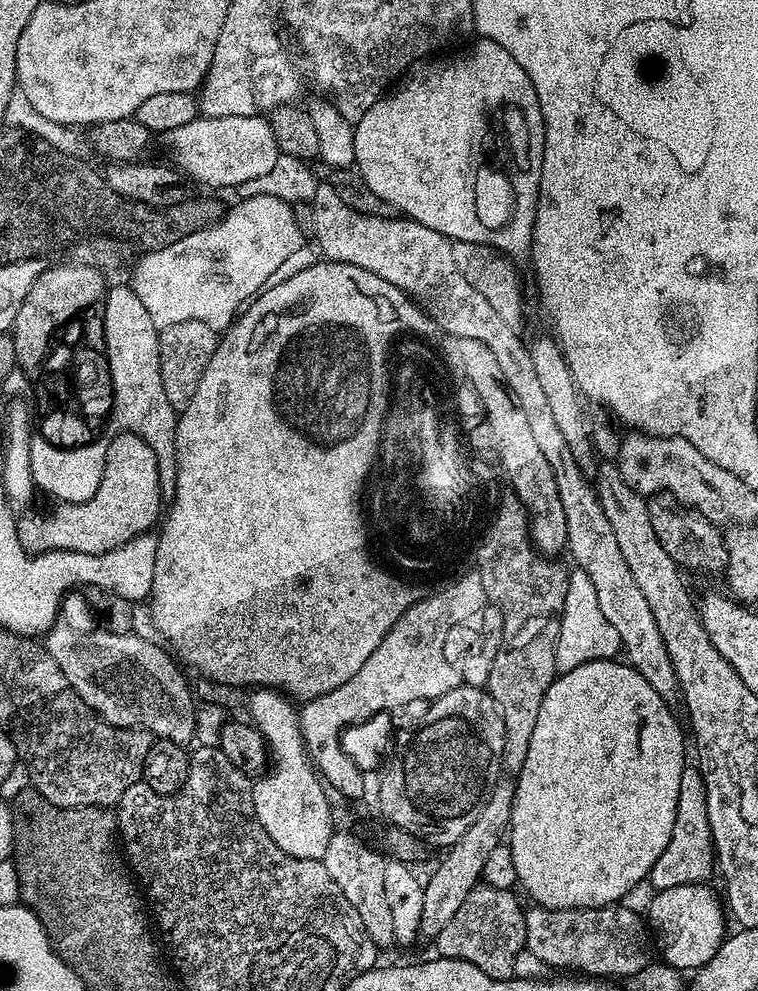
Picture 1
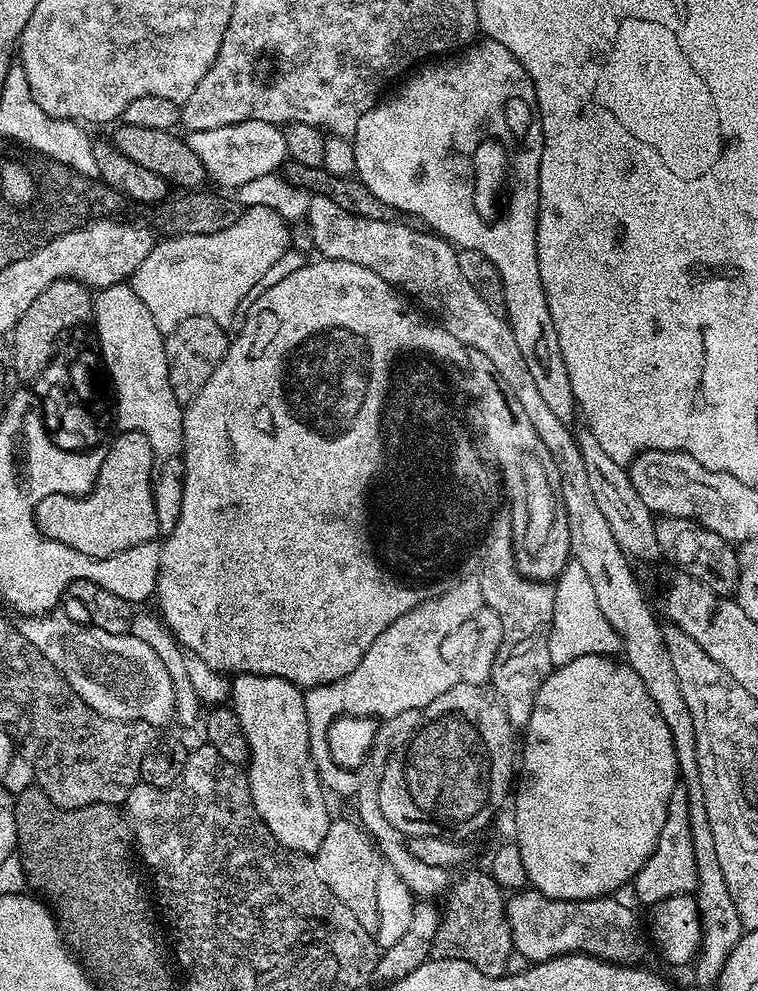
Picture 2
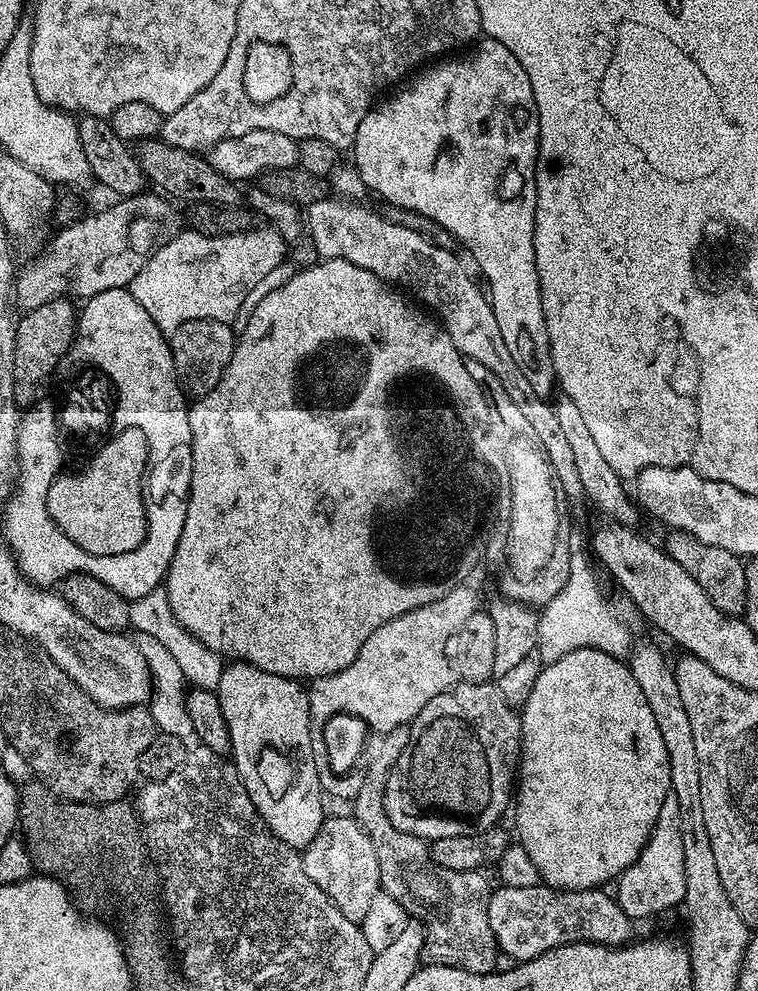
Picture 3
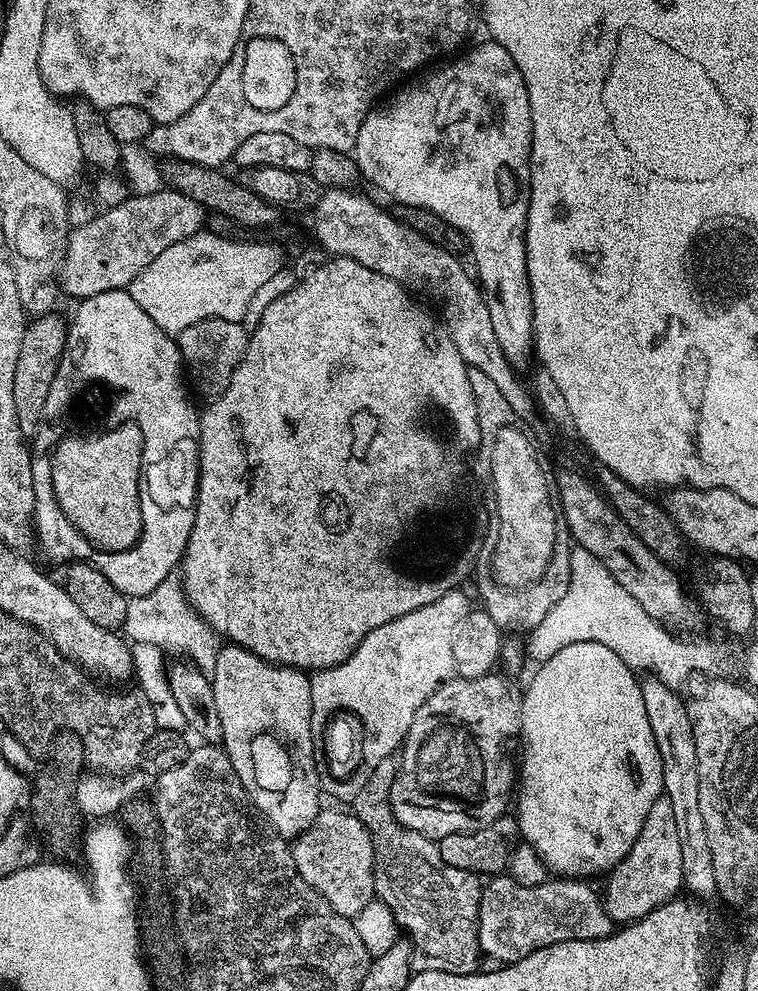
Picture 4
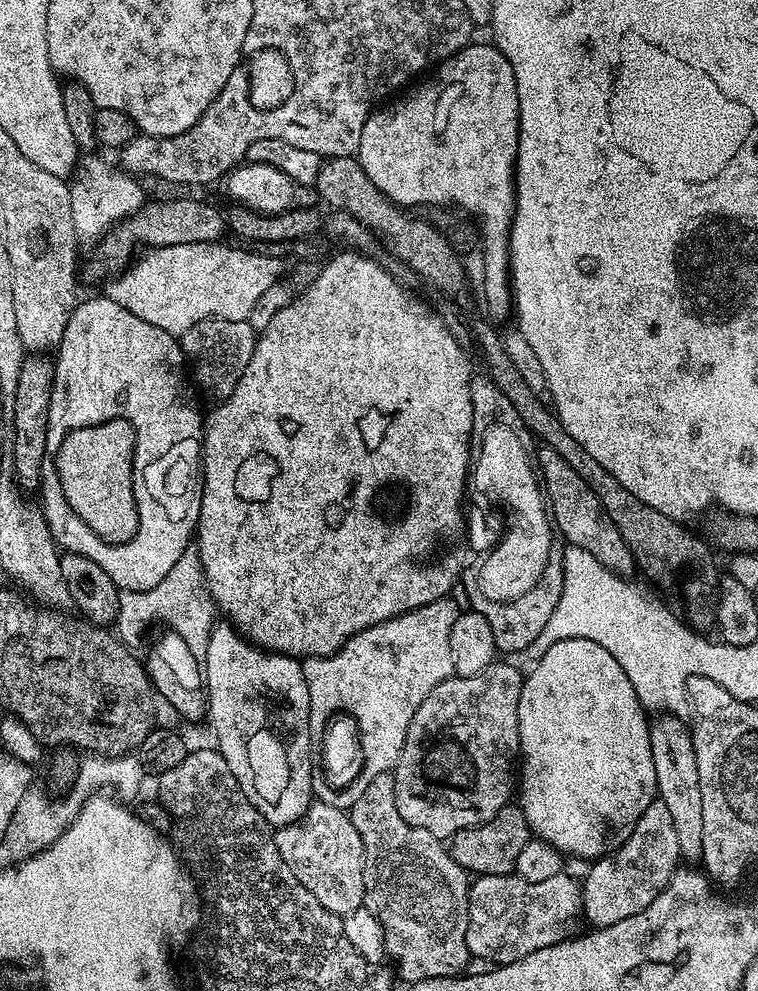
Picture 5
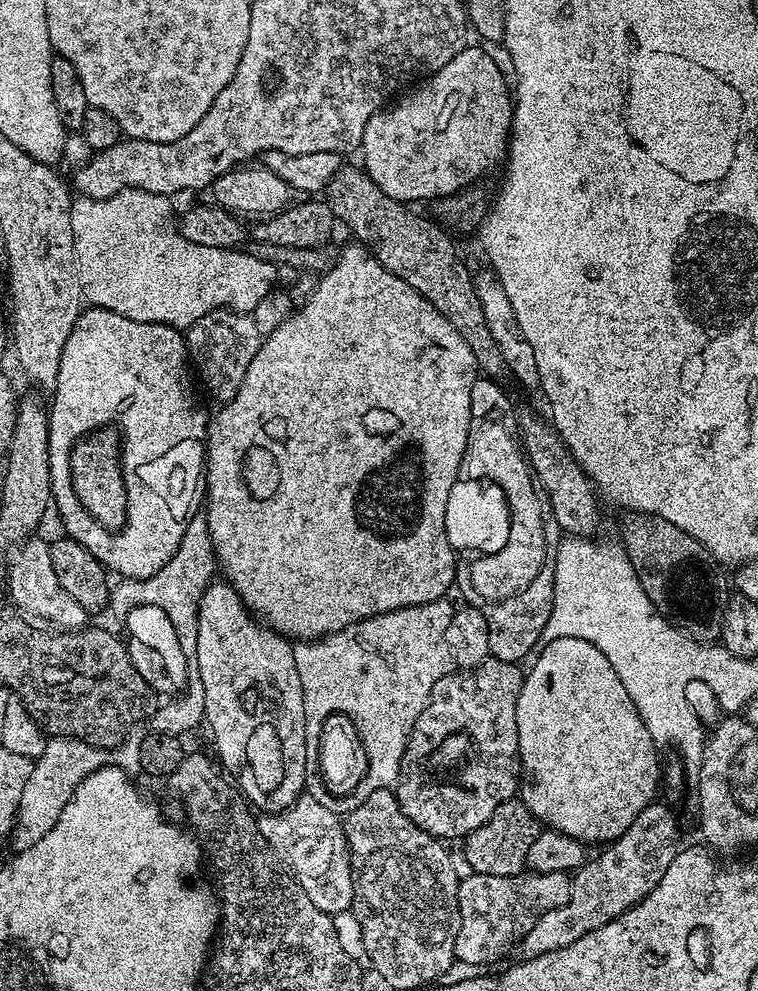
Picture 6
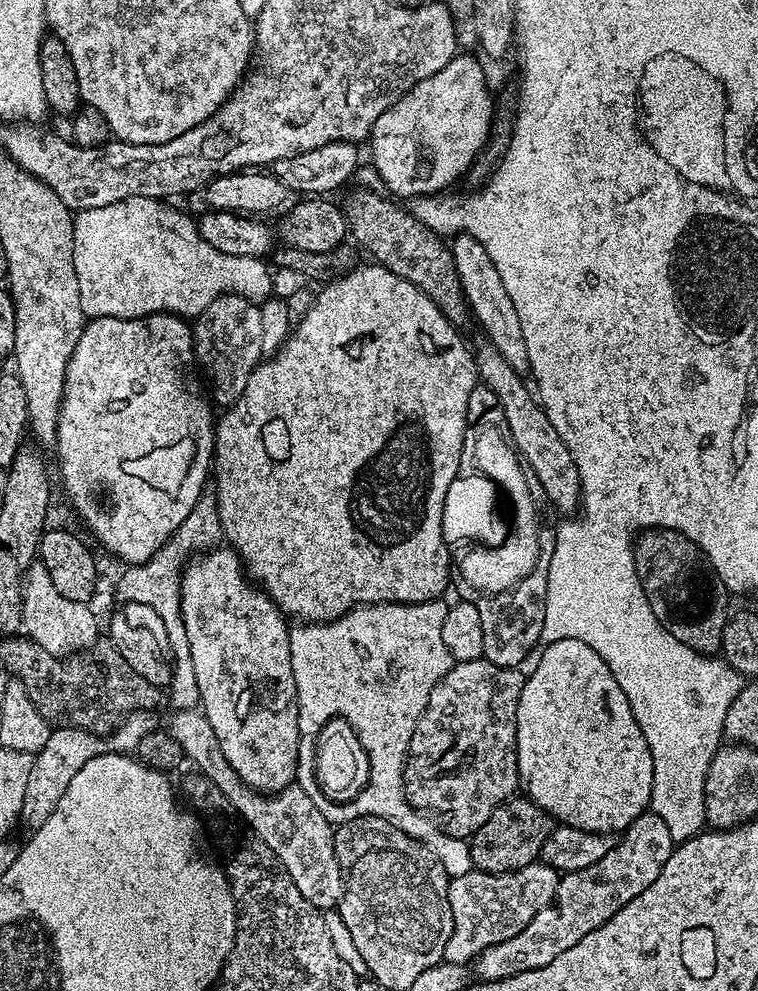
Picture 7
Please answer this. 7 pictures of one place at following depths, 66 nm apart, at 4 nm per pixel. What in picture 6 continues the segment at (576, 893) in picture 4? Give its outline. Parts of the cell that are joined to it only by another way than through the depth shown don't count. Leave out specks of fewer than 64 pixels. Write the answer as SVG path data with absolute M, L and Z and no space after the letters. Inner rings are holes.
M525 871L519 876L491 876L473 872L458 886L458 938L456 939L456 958L464 964L492 964L499 956L515 949L536 922L547 912L555 912L570 898L571 879L565 873L542 874Z

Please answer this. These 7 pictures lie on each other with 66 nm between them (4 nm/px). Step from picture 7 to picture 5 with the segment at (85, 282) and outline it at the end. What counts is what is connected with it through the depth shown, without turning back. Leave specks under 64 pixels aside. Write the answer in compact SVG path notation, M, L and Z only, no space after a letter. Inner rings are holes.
M100 160L90 161L88 168L84 165L84 162L77 163L74 169L74 179L68 184L68 193L70 194L70 218L74 218L74 230L76 231L77 237L79 237L81 241L99 241L100 237L103 236L114 223L112 208L128 208L124 210L135 210L144 207L146 197L144 197L144 188L139 182L141 183L135 175L129 174L123 170L111 172ZM224 243L175 244L145 251L144 257L141 255L133 259L123 272L107 281L109 284L106 295L120 306L126 306L130 314L138 314L142 322L150 322L150 326L158 326L158 330L166 330L177 338L186 330L190 330L190 326L194 326L199 320L247 320L254 310L254 302L258 302L265 290L270 290L270 286L281 280L281 257L267 256L264 253L267 251L264 250L247 252L244 249L247 247L231 248Z

